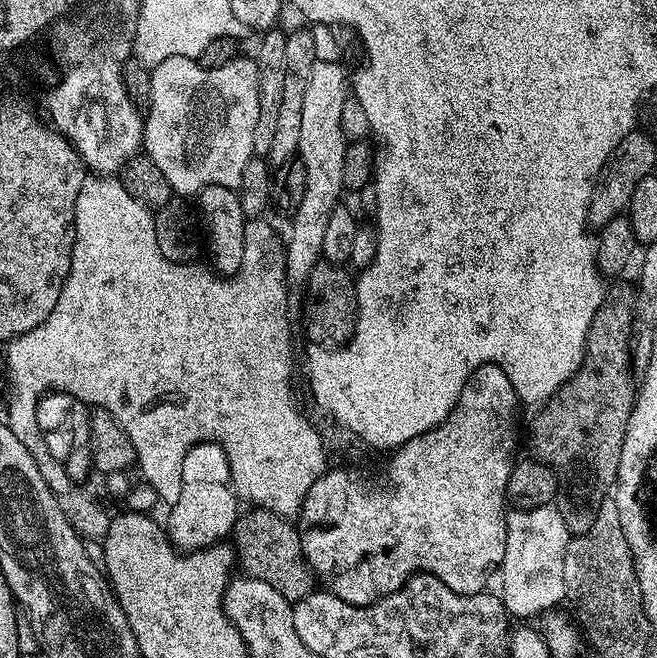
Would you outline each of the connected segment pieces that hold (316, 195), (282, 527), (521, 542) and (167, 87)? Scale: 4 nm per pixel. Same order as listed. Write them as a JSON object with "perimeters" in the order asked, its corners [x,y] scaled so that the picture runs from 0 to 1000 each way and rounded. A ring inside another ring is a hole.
{"perimeters":[[[[482,91],[478,106],[472,106],[463,138],[466,149],[460,153],[460,205],[454,210],[457,223],[454,242],[464,249],[466,286],[458,310],[443,324],[444,348],[438,353],[438,377],[435,371],[431,378],[432,422],[446,439],[447,436],[461,439],[469,430],[469,418],[475,415],[475,406],[489,400],[496,343],[501,342],[504,321],[519,302],[518,292],[525,290],[521,277],[521,246],[527,214],[521,198],[521,161],[533,150],[533,116],[531,111],[524,111],[521,99],[522,96],[508,91]]],[[[382,775],[361,789],[353,802],[352,825],[359,836],[359,850],[370,874],[385,875],[409,891],[417,891],[423,903],[446,915],[458,912],[478,894],[478,871],[463,850],[452,798],[443,789],[416,778]]],[[[826,766],[817,772],[787,771],[772,780],[770,793],[770,842],[758,865],[758,875],[767,880],[764,916],[775,938],[817,936],[826,938],[848,922],[851,912],[860,910],[855,860],[861,848],[861,830],[868,824],[868,804],[855,787],[851,771]]],[[[260,85],[230,105],[231,147],[219,184],[218,229],[253,264],[263,293],[292,301],[314,283],[364,287],[370,258],[387,237],[387,191],[396,172],[396,108],[388,90],[361,88],[330,103],[309,103],[291,85]]]]}

